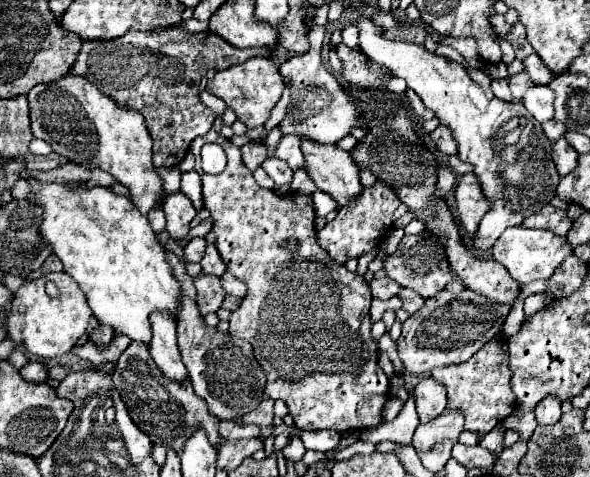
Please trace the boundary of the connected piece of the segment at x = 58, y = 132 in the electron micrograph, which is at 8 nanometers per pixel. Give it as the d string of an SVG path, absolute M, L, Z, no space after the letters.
M72 72L60 80L34 86L34 90L28 92L28 104L34 138L46 140L54 152L72 162L100 166L110 172L120 184L130 188L132 202L142 214L148 214L164 194L162 180L152 164L152 138L138 110L116 106L116 102L100 94L92 82Z

